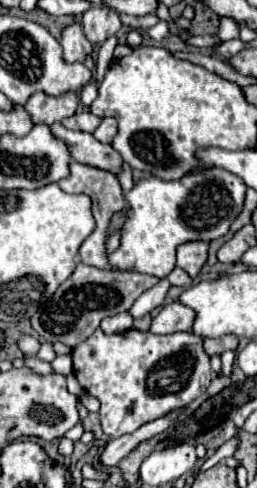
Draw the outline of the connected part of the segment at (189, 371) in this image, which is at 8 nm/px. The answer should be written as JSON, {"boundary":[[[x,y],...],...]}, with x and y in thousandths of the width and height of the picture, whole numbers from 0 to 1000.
{"boundary":[[[381,672],[280,717],[280,742],[304,783],[389,820],[397,881],[428,898],[506,889],[545,869],[739,828],[802,803],[825,779],[817,730],[786,713],[786,689],[755,680],[615,689],[506,672],[467,684],[412,684]]]}

